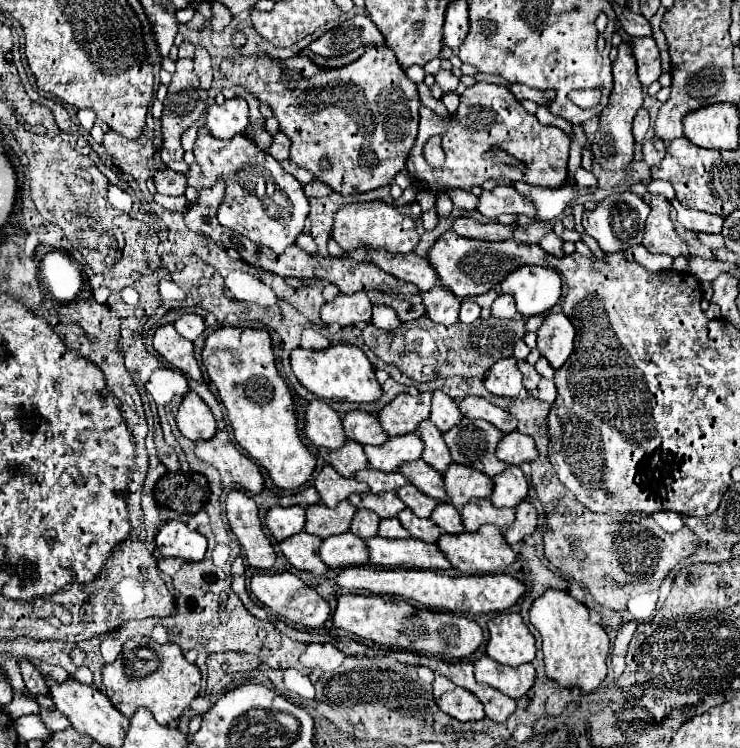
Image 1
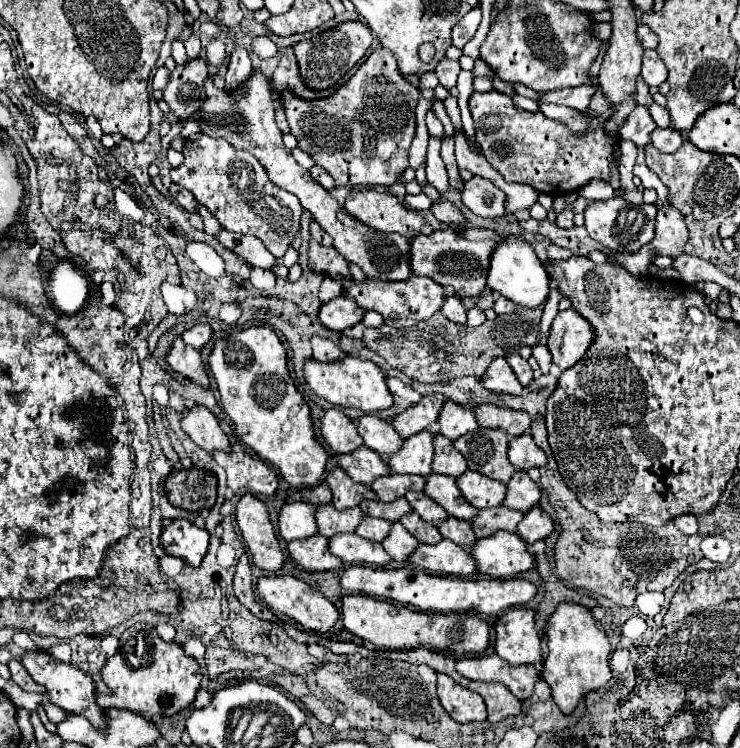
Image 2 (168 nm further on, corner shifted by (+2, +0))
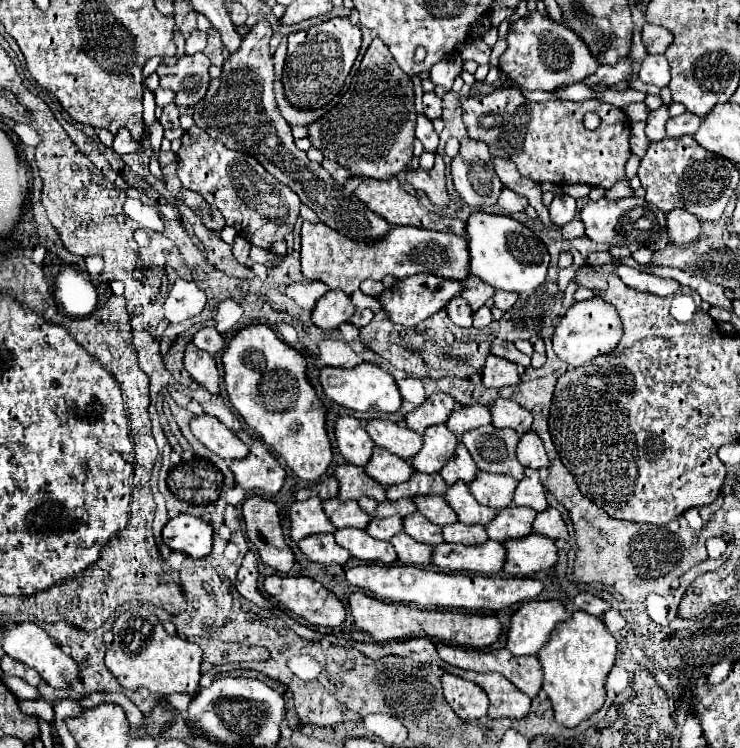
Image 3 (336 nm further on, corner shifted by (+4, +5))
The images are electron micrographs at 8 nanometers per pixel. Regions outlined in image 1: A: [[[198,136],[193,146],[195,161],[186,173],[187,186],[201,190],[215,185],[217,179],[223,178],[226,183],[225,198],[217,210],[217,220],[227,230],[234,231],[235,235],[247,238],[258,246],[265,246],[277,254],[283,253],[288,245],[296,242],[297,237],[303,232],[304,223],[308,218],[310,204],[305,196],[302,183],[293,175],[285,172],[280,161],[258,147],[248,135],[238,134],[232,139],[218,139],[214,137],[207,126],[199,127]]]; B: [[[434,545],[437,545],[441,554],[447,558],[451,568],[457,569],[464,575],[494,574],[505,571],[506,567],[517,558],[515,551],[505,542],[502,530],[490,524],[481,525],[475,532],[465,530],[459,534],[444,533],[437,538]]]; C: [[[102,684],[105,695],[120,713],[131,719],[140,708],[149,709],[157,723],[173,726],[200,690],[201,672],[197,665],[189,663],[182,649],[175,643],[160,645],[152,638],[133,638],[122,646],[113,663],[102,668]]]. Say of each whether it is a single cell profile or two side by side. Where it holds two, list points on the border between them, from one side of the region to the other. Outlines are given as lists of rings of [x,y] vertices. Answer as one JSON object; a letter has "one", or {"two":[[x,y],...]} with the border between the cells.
{"A":"one","B":"one","C":"one"}

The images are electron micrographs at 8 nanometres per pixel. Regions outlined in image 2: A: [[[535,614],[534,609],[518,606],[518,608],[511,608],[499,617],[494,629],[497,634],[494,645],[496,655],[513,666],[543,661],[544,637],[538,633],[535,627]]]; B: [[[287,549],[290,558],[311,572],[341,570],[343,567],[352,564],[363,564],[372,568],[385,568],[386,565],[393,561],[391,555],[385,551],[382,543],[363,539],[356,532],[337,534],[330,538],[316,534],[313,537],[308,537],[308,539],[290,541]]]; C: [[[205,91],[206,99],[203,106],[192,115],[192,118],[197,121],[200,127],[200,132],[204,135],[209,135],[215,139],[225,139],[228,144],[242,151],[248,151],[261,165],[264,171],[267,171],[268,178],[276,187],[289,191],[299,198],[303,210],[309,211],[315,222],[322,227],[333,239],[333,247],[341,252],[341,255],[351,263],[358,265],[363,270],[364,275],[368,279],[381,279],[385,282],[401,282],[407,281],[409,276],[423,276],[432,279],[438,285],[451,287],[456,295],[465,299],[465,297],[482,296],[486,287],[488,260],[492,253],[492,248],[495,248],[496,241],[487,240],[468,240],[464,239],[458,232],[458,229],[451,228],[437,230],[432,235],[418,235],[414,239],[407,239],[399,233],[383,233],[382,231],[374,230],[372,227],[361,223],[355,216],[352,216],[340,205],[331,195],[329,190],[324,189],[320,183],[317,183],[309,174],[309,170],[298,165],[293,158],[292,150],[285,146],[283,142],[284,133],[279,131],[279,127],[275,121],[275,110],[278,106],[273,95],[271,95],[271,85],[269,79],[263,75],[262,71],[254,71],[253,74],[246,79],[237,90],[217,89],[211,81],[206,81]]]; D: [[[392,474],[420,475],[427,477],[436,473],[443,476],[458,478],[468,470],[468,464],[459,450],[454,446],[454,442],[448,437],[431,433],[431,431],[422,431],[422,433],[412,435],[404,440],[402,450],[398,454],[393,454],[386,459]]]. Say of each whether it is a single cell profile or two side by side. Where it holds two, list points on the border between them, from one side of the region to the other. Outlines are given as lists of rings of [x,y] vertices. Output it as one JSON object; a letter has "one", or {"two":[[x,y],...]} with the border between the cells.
{"A":"one","B":{"two":[[329,538],[329,550],[345,565]]},"C":{"two":[[410,239],[408,256],[409,270],[412,273]]},"D":{"two":[[435,433],[433,437],[432,472]]}}

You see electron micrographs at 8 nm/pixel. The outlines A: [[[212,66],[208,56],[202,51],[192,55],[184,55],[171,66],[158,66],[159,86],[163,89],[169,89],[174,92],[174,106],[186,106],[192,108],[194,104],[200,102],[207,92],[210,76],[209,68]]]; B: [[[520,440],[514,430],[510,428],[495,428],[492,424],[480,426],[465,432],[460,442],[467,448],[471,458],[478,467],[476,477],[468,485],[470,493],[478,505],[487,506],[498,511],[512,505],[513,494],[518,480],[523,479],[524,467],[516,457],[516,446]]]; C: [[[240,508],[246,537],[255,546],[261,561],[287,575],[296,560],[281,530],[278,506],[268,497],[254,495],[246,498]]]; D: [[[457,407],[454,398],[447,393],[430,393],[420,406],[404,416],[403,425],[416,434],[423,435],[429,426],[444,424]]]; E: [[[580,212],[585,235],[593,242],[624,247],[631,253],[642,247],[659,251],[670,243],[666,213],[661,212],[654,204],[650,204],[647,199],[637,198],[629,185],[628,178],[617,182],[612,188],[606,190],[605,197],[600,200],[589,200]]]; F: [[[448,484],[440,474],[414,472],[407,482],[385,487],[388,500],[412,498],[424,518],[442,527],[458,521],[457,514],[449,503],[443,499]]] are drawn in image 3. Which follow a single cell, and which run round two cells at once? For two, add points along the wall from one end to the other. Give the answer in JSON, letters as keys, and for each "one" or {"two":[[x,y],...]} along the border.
{"A":"one","B":{"two":[[478,471],[502,473],[517,480]]},"C":"one","D":"one","E":{"two":[[634,195],[612,200],[604,197]]},"F":{"two":[[441,495],[420,493],[411,497]]}}

